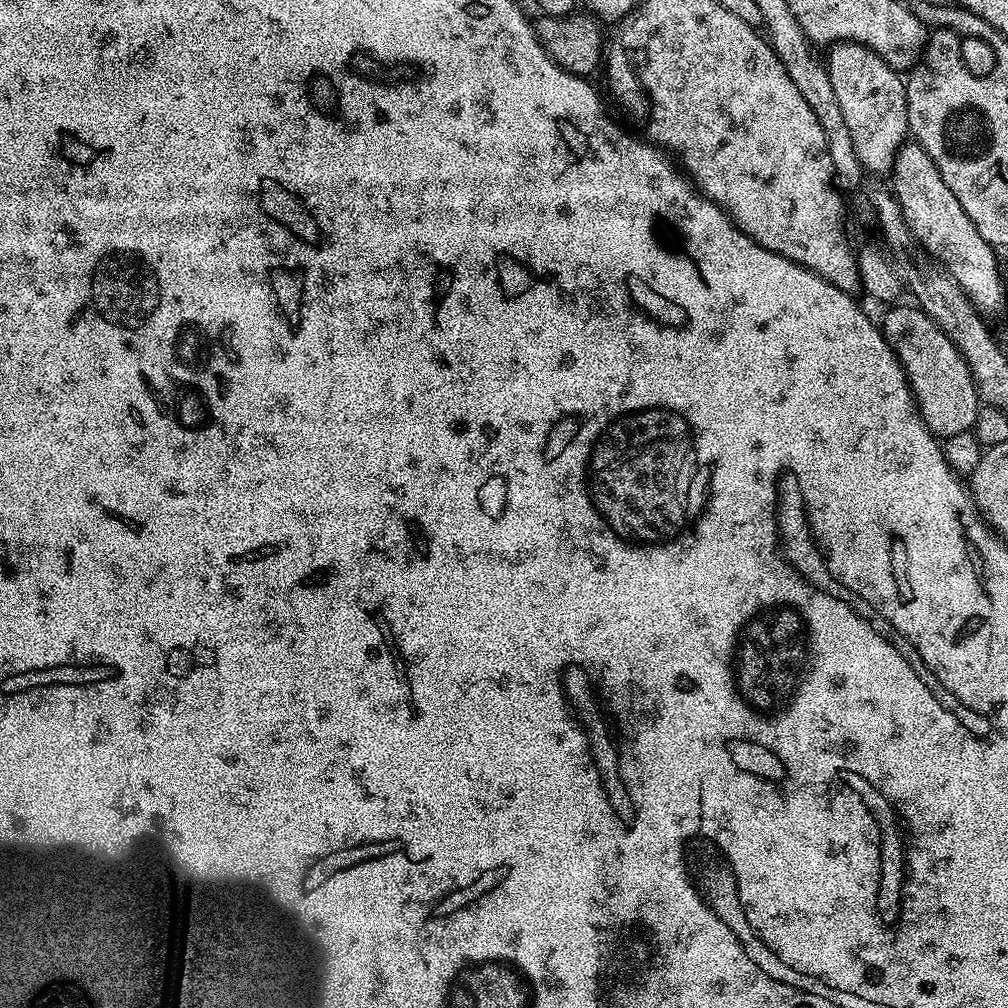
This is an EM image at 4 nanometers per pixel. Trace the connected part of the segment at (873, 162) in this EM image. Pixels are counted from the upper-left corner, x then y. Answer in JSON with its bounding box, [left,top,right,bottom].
[827,42,909,177]

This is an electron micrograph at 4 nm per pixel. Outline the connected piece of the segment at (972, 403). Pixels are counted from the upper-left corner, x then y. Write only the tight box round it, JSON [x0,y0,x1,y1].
[882,306,982,441]

